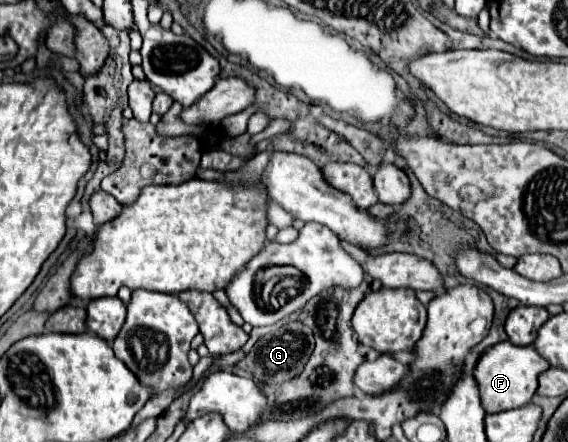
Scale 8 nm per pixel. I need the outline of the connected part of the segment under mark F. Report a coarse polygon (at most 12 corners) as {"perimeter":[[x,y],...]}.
{"perimeter":[[500,342],[474,368],[486,414],[530,404],[550,364]]}

